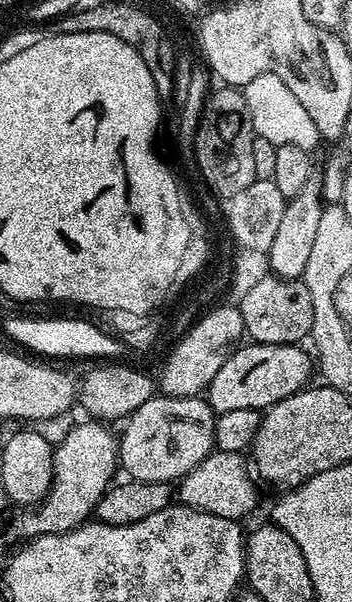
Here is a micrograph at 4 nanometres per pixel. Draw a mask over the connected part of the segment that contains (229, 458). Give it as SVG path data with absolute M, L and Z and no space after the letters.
M212 450L205 459L197 462L197 466L193 466L193 470L189 470L189 474L177 481L178 503L205 514L217 514L217 518L242 521L243 516L258 506L260 488L248 461L243 459L238 452Z

